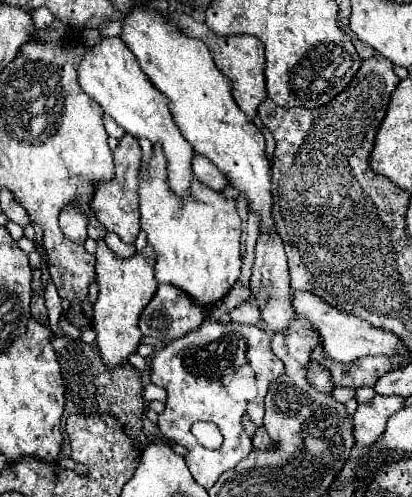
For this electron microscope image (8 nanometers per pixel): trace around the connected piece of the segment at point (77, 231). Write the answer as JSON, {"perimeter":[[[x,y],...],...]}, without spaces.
{"perimeter":[[[68,204],[68,208],[60,214],[60,230],[72,242],[84,244],[84,240],[88,238],[86,236],[88,220],[90,220],[90,216],[82,208],[76,208],[76,204]]]}

